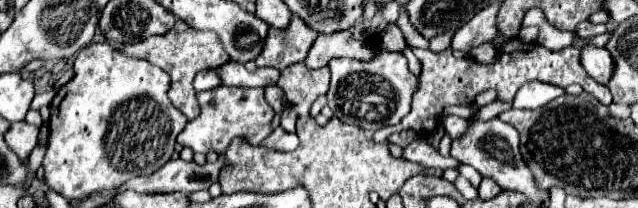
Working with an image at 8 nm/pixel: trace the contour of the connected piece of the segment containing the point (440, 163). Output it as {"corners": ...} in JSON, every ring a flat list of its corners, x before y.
{"corners":[[416,139,412,144,408,144,402,152,402,158,424,164,426,168,458,168,460,162,456,162,450,156,442,156,440,153,431,146,427,139]]}

